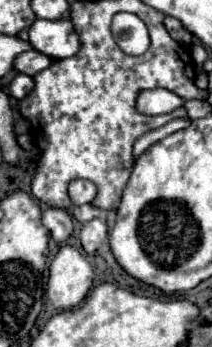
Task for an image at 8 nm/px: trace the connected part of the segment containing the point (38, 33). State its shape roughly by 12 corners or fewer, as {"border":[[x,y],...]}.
{"border":[[36,19],[32,49],[54,61],[80,49],[70,19]]}

